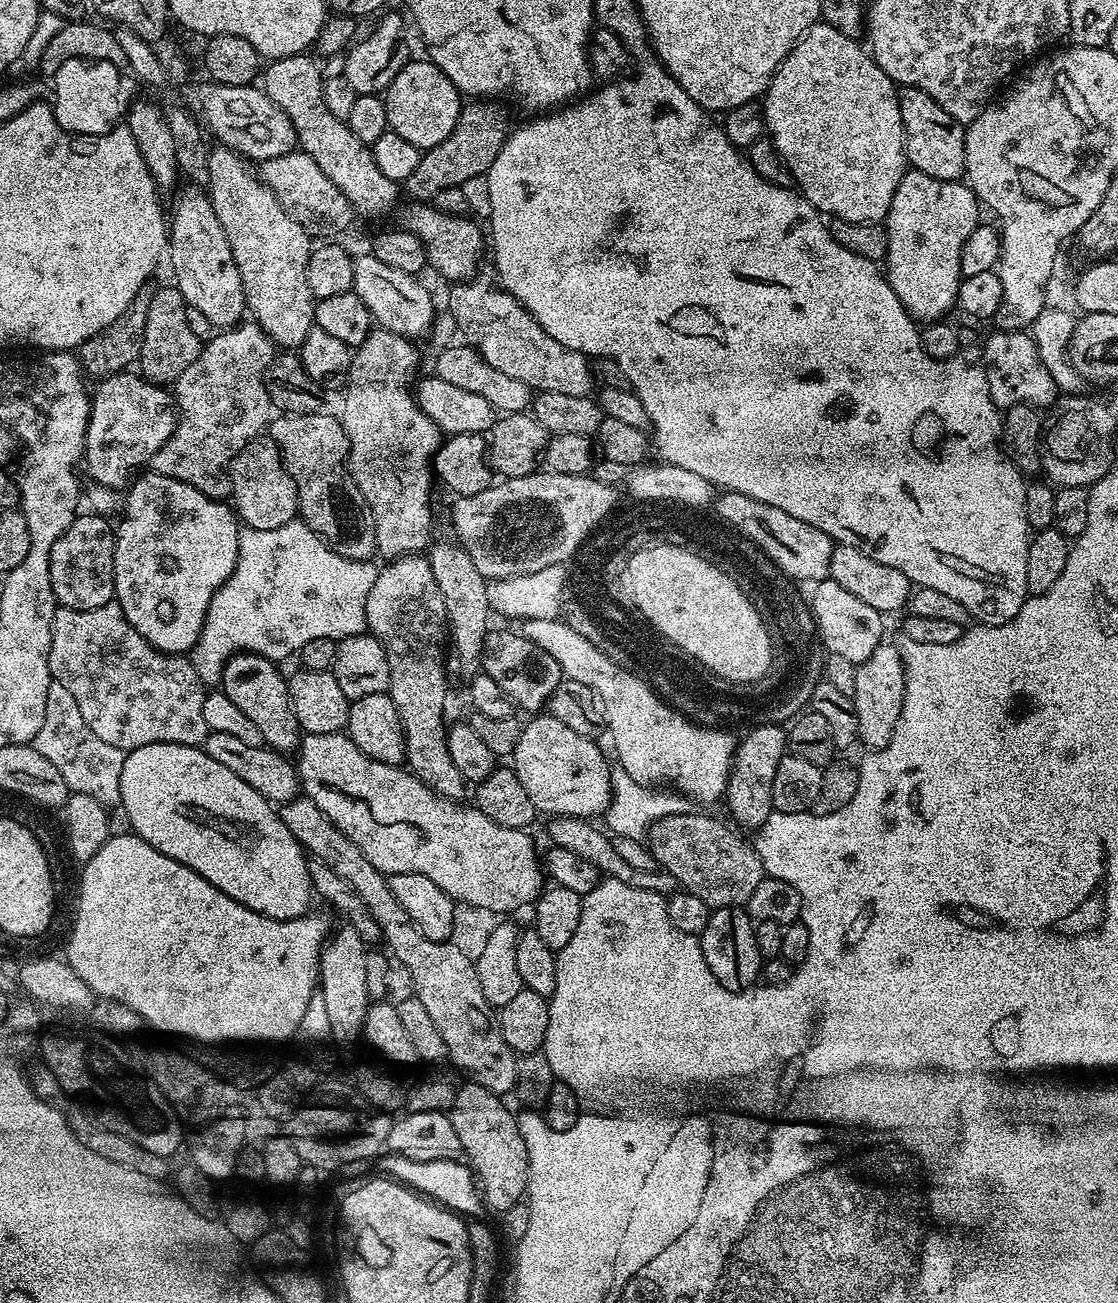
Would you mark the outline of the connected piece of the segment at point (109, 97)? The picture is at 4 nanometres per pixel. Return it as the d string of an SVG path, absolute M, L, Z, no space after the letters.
M84 58L66 60L52 77L56 121L67 132L78 136L100 136L117 127L126 110L121 76L121 69L108 62Z

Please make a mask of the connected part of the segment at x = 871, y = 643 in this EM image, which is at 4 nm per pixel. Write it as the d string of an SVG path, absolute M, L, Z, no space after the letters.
M832 579L815 581L810 597L810 607L813 621L816 623L816 633L819 641L826 643L829 652L839 654L841 658L846 658L849 662L854 662L859 666L878 650L878 646L885 643L884 620L885 617L874 606L867 602L861 602L859 598L850 594L843 586L838 586L838 582Z

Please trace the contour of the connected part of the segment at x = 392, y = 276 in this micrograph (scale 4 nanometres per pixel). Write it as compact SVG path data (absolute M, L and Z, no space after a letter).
M370 254L357 255L353 259L352 273L352 291L358 294L358 298L362 298L366 310L379 327L409 338L424 336L431 330L436 320L436 304L416 276L402 274L402 270L393 270Z

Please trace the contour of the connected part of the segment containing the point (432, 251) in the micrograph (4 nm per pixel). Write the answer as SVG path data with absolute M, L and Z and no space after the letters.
M412 202L405 210L402 220L403 227L424 243L428 255L427 267L433 268L438 275L445 276L451 282L464 282L477 275L480 255L486 252L486 236L485 233L484 236L480 233L480 228L475 223L479 224L467 215L446 213L428 202Z

